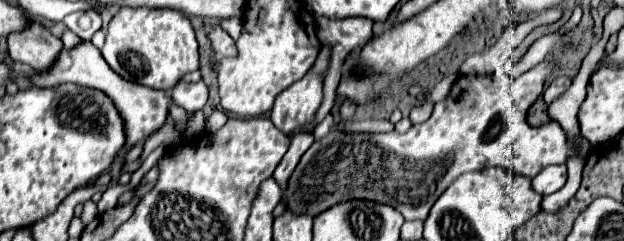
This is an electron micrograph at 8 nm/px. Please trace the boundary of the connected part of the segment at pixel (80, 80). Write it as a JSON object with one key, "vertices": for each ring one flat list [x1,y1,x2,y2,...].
{"vertices":[[81,42,71,50,63,50,57,56,57,62,53,62,53,66,49,66,47,72,33,74,31,82,35,86,57,86,61,82,73,82,73,84,79,84,79,86,97,88,97,90,105,92,115,102,117,110,121,112,121,116,125,120,125,126,127,126,127,144,125,146,133,146,141,138,147,138,149,134,159,130,169,116,169,96,167,96,167,92,145,88,141,84,133,84,133,82,123,80,121,76,117,76,109,68,109,64,105,64,105,60,101,58,101,52,91,42]]}

